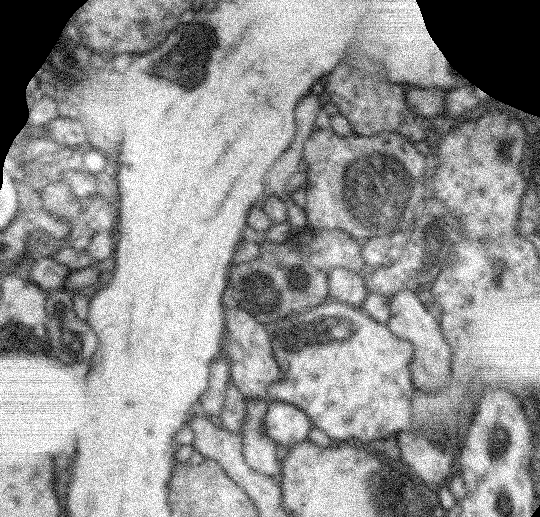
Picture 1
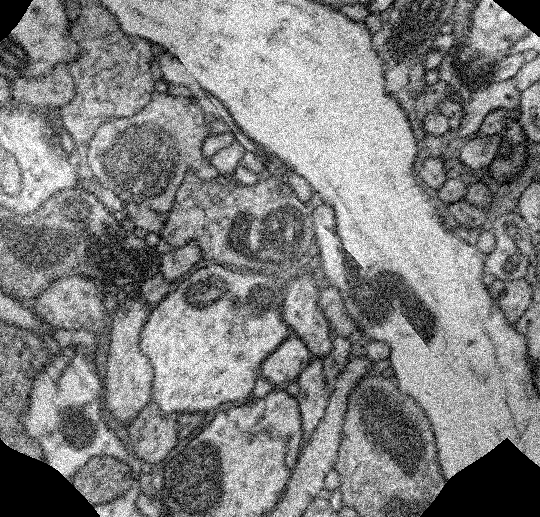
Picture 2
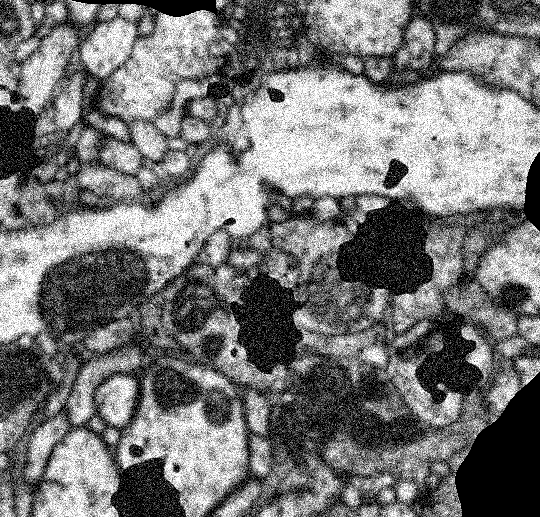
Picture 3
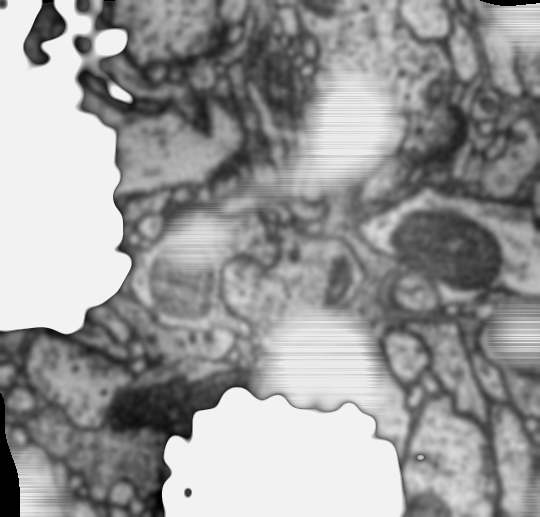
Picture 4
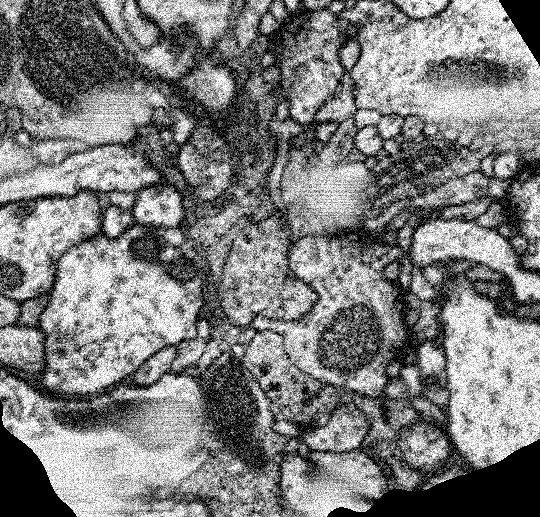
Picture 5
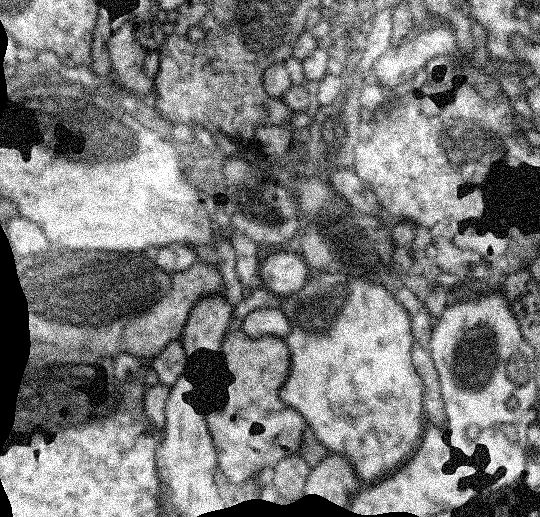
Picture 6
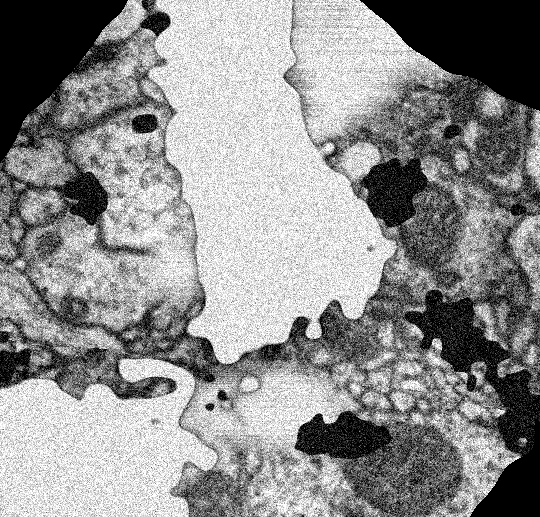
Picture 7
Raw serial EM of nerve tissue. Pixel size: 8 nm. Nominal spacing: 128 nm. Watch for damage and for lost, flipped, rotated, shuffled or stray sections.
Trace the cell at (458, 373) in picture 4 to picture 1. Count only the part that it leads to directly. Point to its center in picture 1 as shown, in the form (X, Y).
(248, 344)

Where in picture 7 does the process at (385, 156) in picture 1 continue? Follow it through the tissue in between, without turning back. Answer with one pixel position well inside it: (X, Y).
(411, 228)

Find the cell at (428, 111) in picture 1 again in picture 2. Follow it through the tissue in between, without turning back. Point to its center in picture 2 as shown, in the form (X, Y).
(54, 90)

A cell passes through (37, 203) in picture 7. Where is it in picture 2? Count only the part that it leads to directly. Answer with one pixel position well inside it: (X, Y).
(152, 436)

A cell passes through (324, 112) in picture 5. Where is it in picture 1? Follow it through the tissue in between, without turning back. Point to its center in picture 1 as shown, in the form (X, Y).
(47, 274)

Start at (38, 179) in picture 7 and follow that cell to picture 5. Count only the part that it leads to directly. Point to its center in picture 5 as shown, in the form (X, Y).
(23, 349)

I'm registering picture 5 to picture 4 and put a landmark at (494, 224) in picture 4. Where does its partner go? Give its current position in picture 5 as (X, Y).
(206, 54)

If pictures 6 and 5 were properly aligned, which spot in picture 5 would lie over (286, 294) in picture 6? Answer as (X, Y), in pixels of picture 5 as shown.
(152, 226)

